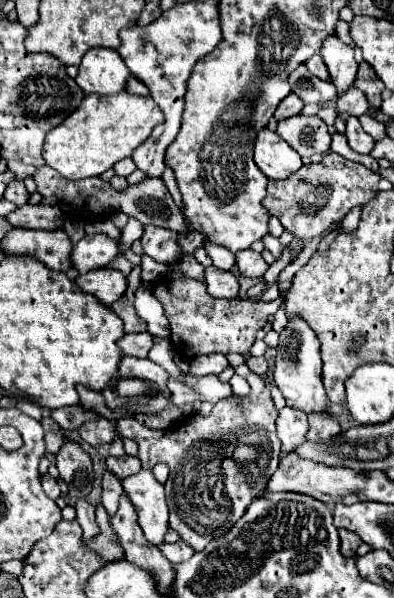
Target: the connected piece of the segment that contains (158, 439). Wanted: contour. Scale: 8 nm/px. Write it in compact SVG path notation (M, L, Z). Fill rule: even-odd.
M247 364L237 366L235 372L251 384L251 394L239 400L243 408L213 408L205 418L191 416L167 430L151 430L129 416L117 420L119 434L137 442L143 469L151 470L157 462L169 466L171 474L165 482L171 512L169 524L195 552L231 530L247 506L265 494L267 478L271 478L279 466L281 442L275 432L277 408L271 390ZM249 442L265 442L265 450Z

